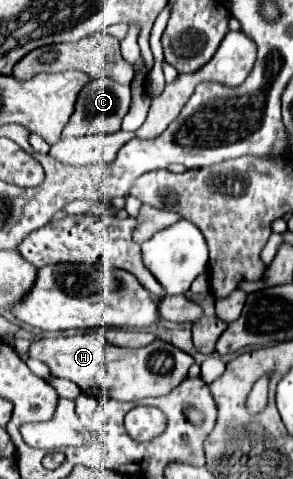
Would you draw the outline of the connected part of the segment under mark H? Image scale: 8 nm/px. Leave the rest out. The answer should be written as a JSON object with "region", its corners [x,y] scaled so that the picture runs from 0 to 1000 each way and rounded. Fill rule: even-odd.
{"region":[[[352,695],[154,704],[106,720],[106,745],[147,754],[174,770],[174,783],[263,800],[283,820],[338,825],[358,816],[399,837],[474,837],[495,829],[577,825],[638,787],[638,775],[659,762],[652,741],[543,708],[502,724],[420,729],[372,720]]]}

